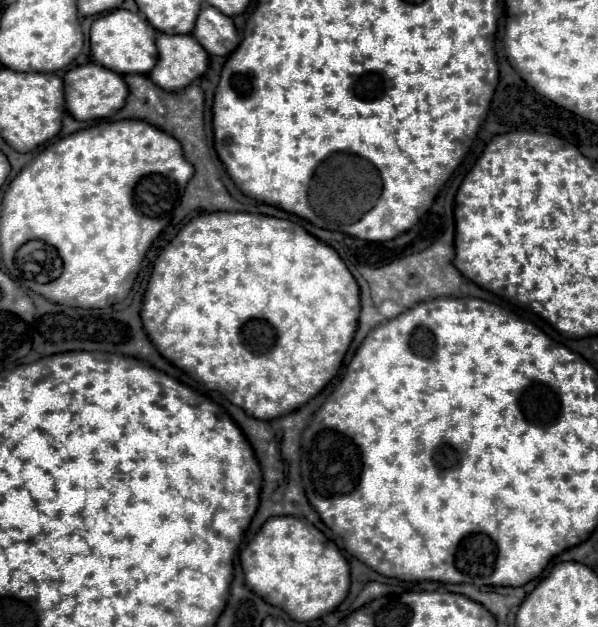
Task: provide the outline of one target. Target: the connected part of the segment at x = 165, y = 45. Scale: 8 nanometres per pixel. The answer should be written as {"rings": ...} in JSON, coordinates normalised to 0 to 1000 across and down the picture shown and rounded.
{"rings":[[[264,54],[261,73],[268,96],[247,121],[278,147],[298,147],[311,140],[348,108],[348,86],[341,77],[334,77],[334,70],[328,70],[328,61],[318,54]]]}

